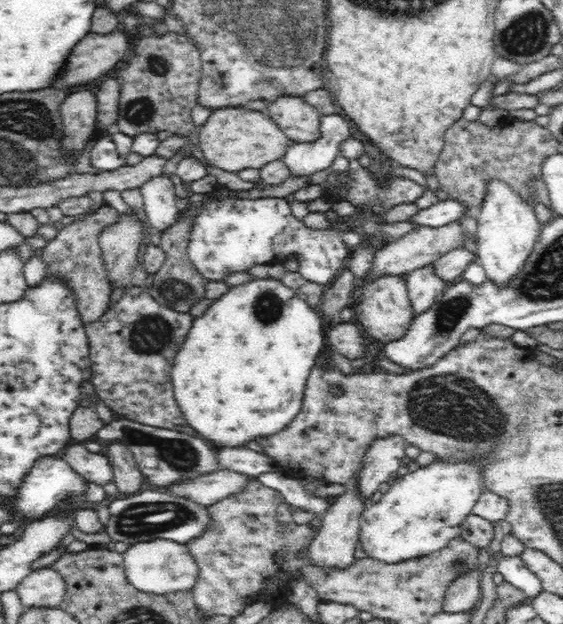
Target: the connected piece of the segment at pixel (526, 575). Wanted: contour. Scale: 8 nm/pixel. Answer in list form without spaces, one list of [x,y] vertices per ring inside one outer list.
[[[501,551],[493,552],[497,562],[497,574],[501,574],[505,582],[526,592],[528,601],[536,597],[542,590],[539,578],[527,568],[521,556],[503,555]]]

